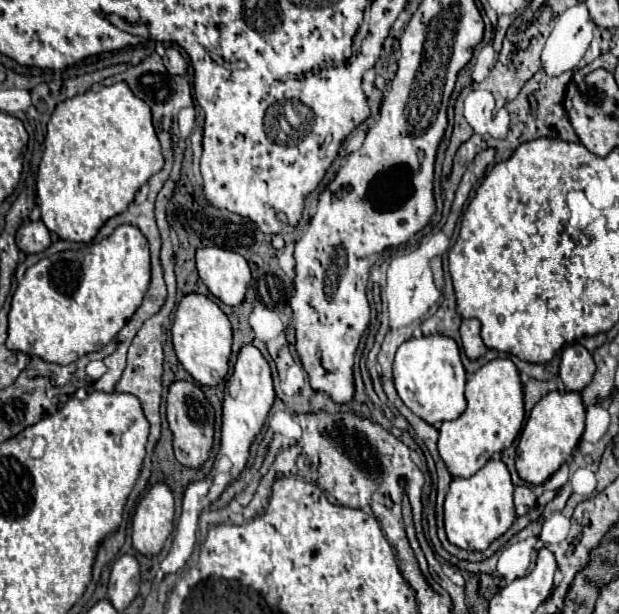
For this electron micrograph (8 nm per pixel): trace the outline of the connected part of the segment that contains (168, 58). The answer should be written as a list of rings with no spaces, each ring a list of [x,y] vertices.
[[[174,47],[166,49],[166,55],[164,55],[164,67],[170,71],[170,75],[184,75],[186,69],[188,69],[184,57],[182,57],[180,51],[174,49]]]

